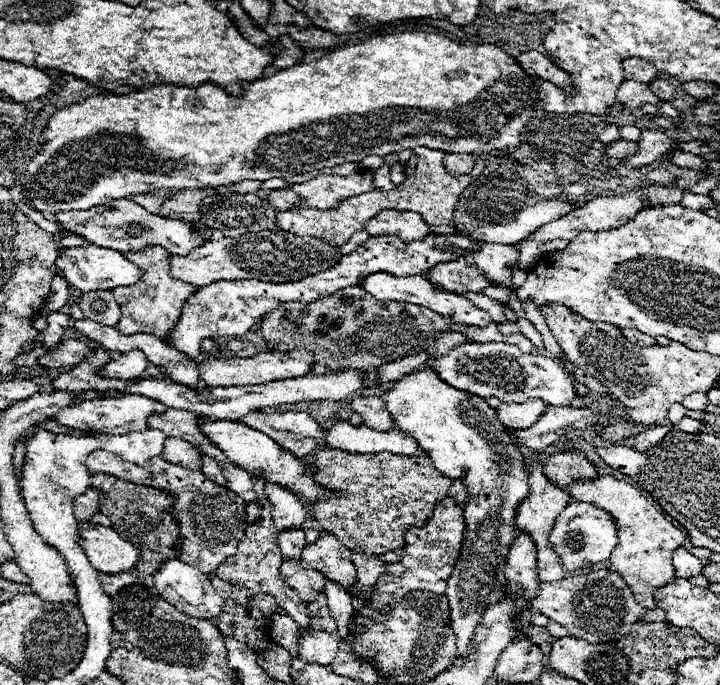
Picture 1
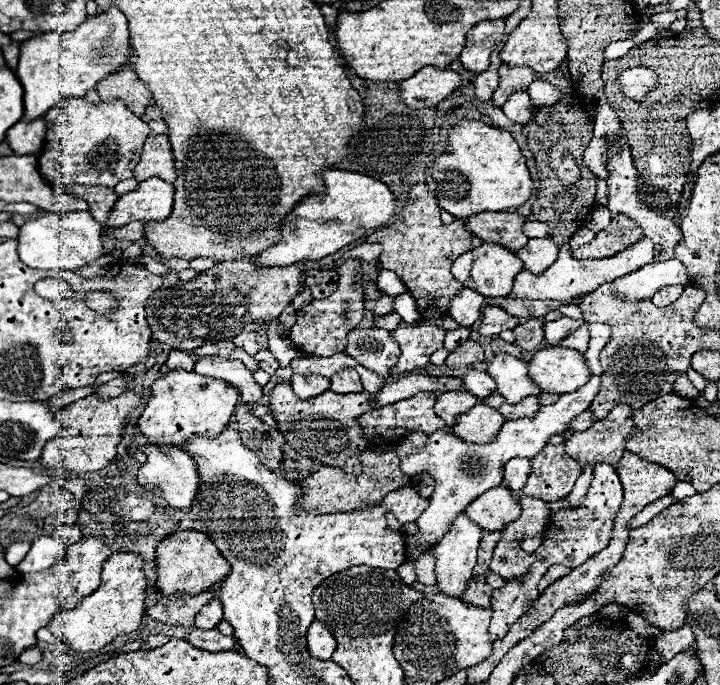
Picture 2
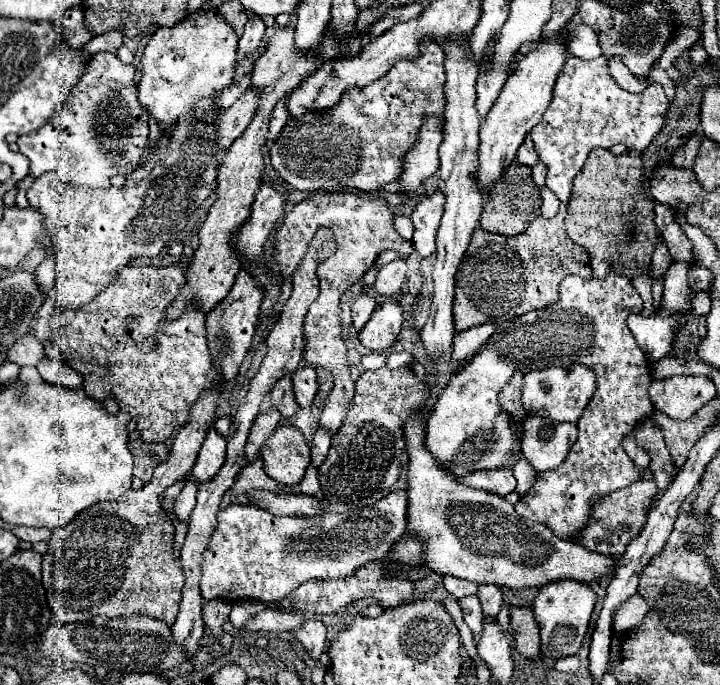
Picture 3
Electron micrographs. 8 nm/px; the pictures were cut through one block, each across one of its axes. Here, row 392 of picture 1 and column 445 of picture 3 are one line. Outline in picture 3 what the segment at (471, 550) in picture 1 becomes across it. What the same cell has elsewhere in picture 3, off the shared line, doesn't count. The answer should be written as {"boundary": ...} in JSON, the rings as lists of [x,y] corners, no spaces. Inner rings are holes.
{"boundary":[[[610,274],[604,280],[584,280],[576,276],[564,278],[560,286],[560,300],[552,304],[552,308],[542,308],[538,312],[534,310],[524,314],[522,318],[497,326],[496,334],[484,344],[484,348],[470,362],[466,362],[458,374],[450,378],[450,382],[436,398],[432,412],[428,416],[424,446],[434,456],[434,460],[446,472],[452,472],[452,476],[456,478],[476,470],[500,468],[504,460],[512,458],[512,452],[520,449],[517,440],[514,440],[516,428],[512,426],[512,416],[508,416],[508,412],[504,412],[498,404],[498,392],[508,382],[508,378],[512,378],[514,370],[530,372],[548,366],[568,368],[568,364],[574,362],[588,366],[590,370],[596,372],[596,392],[588,402],[588,406],[584,408],[580,420],[576,422],[578,426],[576,442],[570,446],[566,460],[556,470],[537,474],[532,488],[516,504],[516,512],[520,512],[520,516],[552,528],[552,532],[564,540],[572,540],[572,532],[576,532],[576,528],[580,528],[580,524],[588,520],[588,504],[592,504],[596,496],[604,496],[608,492],[626,488],[628,484],[640,480],[640,476],[652,480],[652,472],[636,468],[630,456],[622,448],[622,438],[628,436],[640,420],[652,414],[652,402],[648,400],[648,384],[652,382],[650,366],[646,356],[634,342],[630,328],[626,326],[626,318],[630,314],[640,314],[640,312],[642,312],[642,298],[638,296],[638,292],[634,290],[632,282],[626,276]]]}

